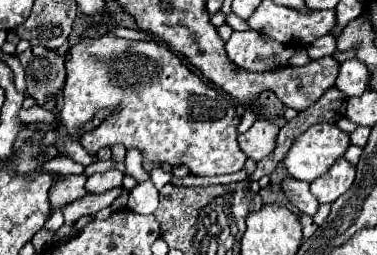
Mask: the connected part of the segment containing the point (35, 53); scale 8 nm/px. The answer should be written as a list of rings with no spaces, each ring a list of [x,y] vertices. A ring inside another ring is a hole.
[[[42,45],[28,47],[24,53],[16,55],[26,71],[26,91],[36,99],[40,107],[54,107],[54,95],[64,87],[66,71],[64,57],[54,49],[46,49]],[[52,95],[52,101],[48,97]]]

